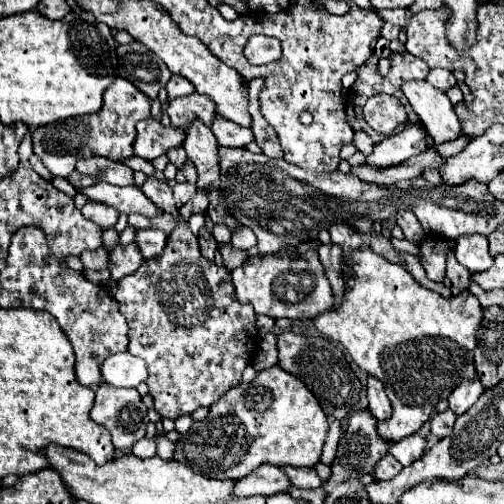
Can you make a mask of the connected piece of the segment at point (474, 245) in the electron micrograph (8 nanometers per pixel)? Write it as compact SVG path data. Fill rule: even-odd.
M461 235L457 239L455 257L471 273L487 271L493 265L493 257L487 251L487 237L481 235Z

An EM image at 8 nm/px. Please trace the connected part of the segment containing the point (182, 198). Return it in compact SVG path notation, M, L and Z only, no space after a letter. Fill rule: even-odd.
M175 183L175 187L173 187L173 197L175 197L175 203L177 203L177 207L183 207L193 195L195 195L195 191L197 191L197 187L195 187L195 183Z

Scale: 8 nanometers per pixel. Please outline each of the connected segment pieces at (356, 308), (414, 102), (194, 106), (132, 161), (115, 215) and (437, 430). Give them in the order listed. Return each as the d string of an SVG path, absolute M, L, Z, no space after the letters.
M371 249L351 251L351 267L347 263L341 265L341 277L345 279L343 303L339 307L331 307L329 311L317 315L313 325L333 341L339 341L353 361L369 375L383 381L387 397L391 399L393 415L385 423L377 423L377 433L381 439L401 441L407 435L417 433L425 421L435 413L437 401L447 399L453 387L463 379L475 379L473 367L473 347L477 345L477 327L481 325L481 305L475 295L465 293L457 297L441 297L435 291L421 287L409 271L381 259Z
M405 81L401 91L437 143L459 137L461 123L453 111L453 103L443 91L437 91L427 81Z
M193 93L185 99L171 101L167 107L167 113L171 117L173 127L185 127L185 129L191 125L191 121L195 117L199 117L205 125L209 125L213 121L213 117L217 115L213 101L209 97L197 95L197 93Z
M129 157L129 159L125 159L125 163L127 163L133 171L143 171L147 177L151 175L151 177L155 177L155 179L159 179L159 181L167 181L165 175L151 165L151 161L145 161L145 159L141 159L141 157Z
M87 203L87 205L81 209L81 213L83 213L89 221L97 223L97 225L103 227L103 229L115 227L115 223L117 223L117 219L119 219L119 211L113 209L113 207L109 207L109 205L103 205L103 203Z
M450 409L435 413L431 419L431 433L437 435L439 439L443 439L445 435L449 435L449 431L453 431L456 417L457 415Z

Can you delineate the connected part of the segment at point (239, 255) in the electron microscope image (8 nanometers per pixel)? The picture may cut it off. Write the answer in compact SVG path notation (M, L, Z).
M223 243L219 245L219 253L223 257L223 263L225 263L225 269L227 271L233 271L235 267L241 267L241 263L247 261L247 251L243 249L235 249L231 243Z

